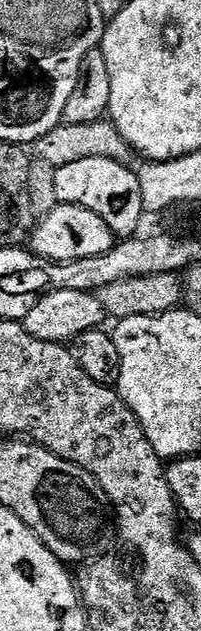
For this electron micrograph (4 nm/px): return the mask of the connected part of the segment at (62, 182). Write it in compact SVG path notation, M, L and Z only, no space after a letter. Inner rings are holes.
M82 158L82 162L70 162L70 166L55 169L51 176L53 194L59 203L77 204L98 214L110 226L113 237L132 238L141 231L140 223L146 220L146 213L139 178L131 167L110 158Z

